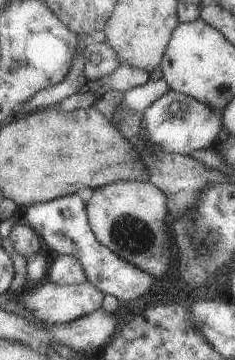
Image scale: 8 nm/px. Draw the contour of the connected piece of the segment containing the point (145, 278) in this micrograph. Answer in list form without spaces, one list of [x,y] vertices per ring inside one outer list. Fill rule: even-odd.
[[[76,193],[34,203],[22,209],[22,221],[39,234],[45,249],[50,249],[57,255],[74,257],[80,263],[87,281],[100,293],[112,295],[120,301],[132,301],[132,299],[142,297],[154,287],[155,277],[145,271],[140,271],[131,263],[122,261],[118,255],[98,243],[88,223],[83,198],[84,194]]]

